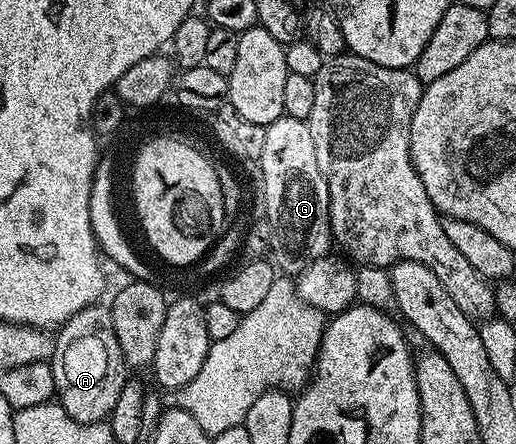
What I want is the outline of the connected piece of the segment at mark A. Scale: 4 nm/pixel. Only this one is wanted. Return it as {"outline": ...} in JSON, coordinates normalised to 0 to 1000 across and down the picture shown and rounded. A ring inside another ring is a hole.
{"outline":[[[209,685],[172,687],[116,734],[103,773],[99,820],[110,874],[107,894],[130,937],[161,955],[203,948],[246,856],[242,804],[223,755],[223,727],[215,727]]]}

